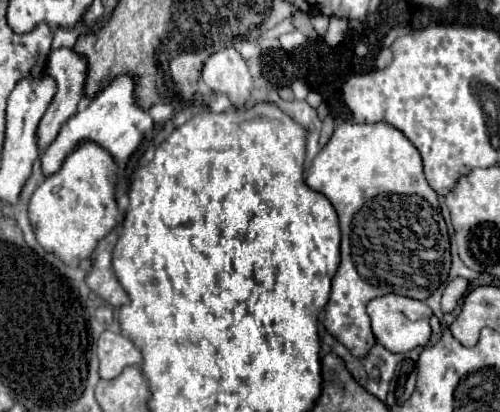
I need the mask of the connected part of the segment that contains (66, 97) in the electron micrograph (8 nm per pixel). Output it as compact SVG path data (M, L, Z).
M60 49L60 51L52 51L48 57L48 67L46 67L48 75L52 75L58 83L58 91L50 103L50 107L46 109L42 121L40 121L40 129L36 133L38 137L38 145L40 151L44 151L46 147L50 147L50 143L56 139L58 131L62 129L62 125L78 111L78 101L82 99L82 87L84 87L84 77L86 77L86 59L78 57L74 51L70 49Z

